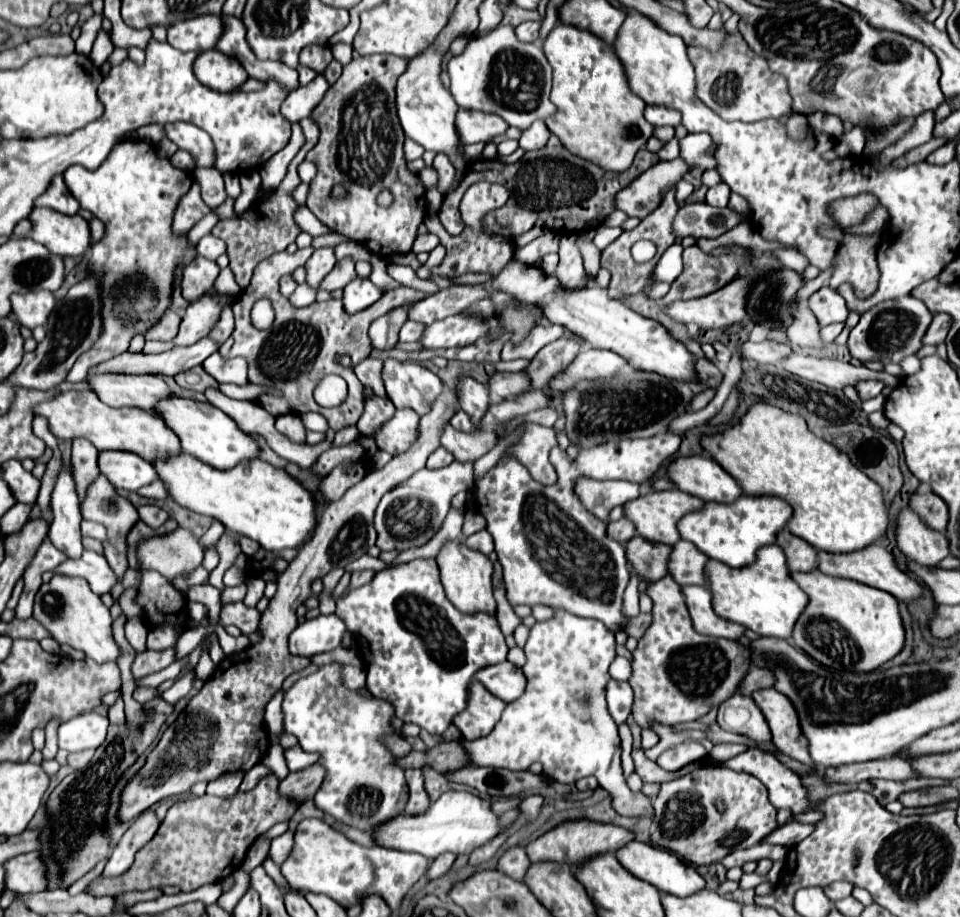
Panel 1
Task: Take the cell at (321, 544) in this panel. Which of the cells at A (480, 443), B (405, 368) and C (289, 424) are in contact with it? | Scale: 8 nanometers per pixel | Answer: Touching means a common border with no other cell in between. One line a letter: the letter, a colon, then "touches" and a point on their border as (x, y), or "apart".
A: touches (441, 432)
B: touches (432, 404)
C: apart

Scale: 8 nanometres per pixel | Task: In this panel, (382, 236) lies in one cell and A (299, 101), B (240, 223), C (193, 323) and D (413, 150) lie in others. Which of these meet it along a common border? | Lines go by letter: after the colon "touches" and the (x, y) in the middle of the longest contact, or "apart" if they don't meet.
A: touches (319, 101)
B: touches (318, 136)
C: apart
D: touches (403, 151)

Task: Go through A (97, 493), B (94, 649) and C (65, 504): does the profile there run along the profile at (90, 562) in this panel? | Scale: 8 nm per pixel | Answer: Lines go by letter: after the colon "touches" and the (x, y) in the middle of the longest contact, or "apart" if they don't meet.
A: touches (111, 569)
B: touches (81, 578)
C: touches (78, 556)

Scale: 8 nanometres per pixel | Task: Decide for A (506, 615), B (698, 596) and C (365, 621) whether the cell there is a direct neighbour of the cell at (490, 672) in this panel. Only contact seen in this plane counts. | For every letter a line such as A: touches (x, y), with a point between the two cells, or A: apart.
A: apart
B: apart
C: touches (488, 666)

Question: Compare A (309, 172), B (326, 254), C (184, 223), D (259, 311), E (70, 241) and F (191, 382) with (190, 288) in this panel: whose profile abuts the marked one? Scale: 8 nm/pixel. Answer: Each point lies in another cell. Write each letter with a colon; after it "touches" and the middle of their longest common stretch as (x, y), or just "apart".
A: apart
B: apart
C: apart
D: apart
E: apart
F: apart

